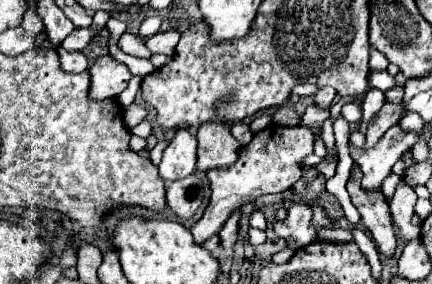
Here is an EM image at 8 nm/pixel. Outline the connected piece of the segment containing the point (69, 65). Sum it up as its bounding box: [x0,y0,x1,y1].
[57,47,89,73]

